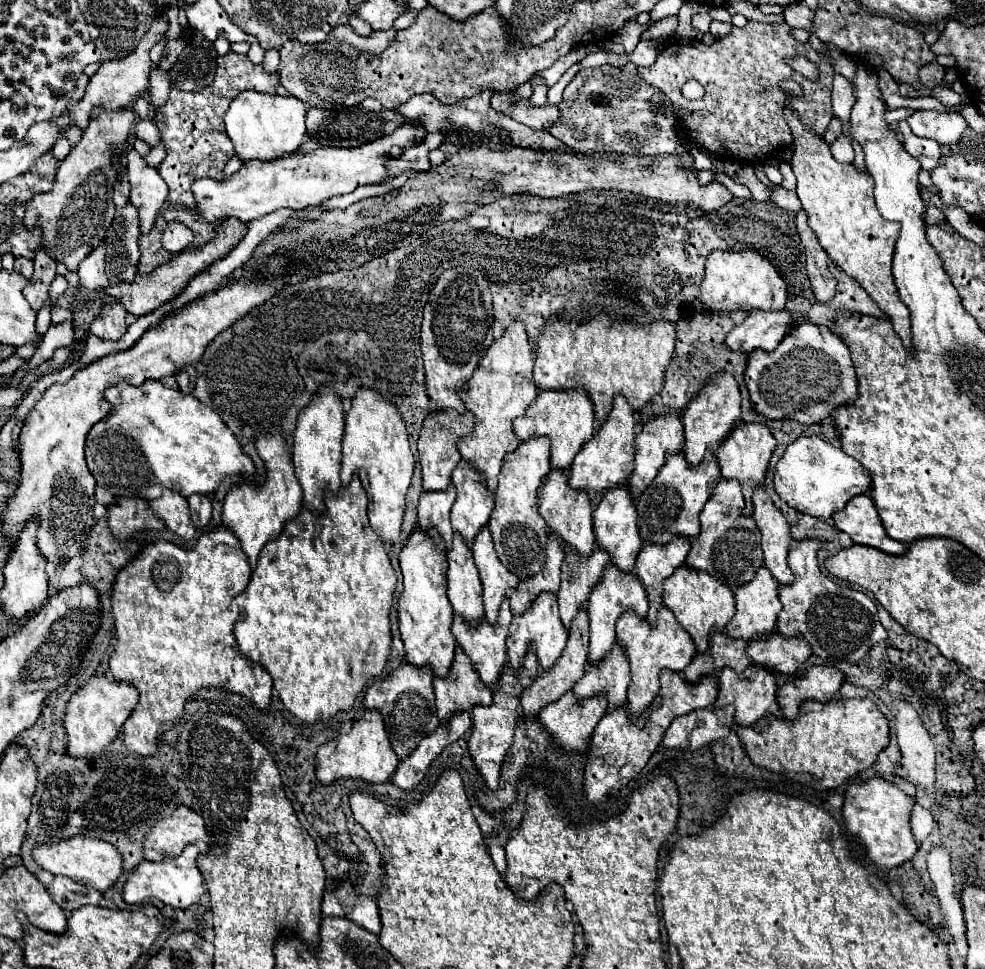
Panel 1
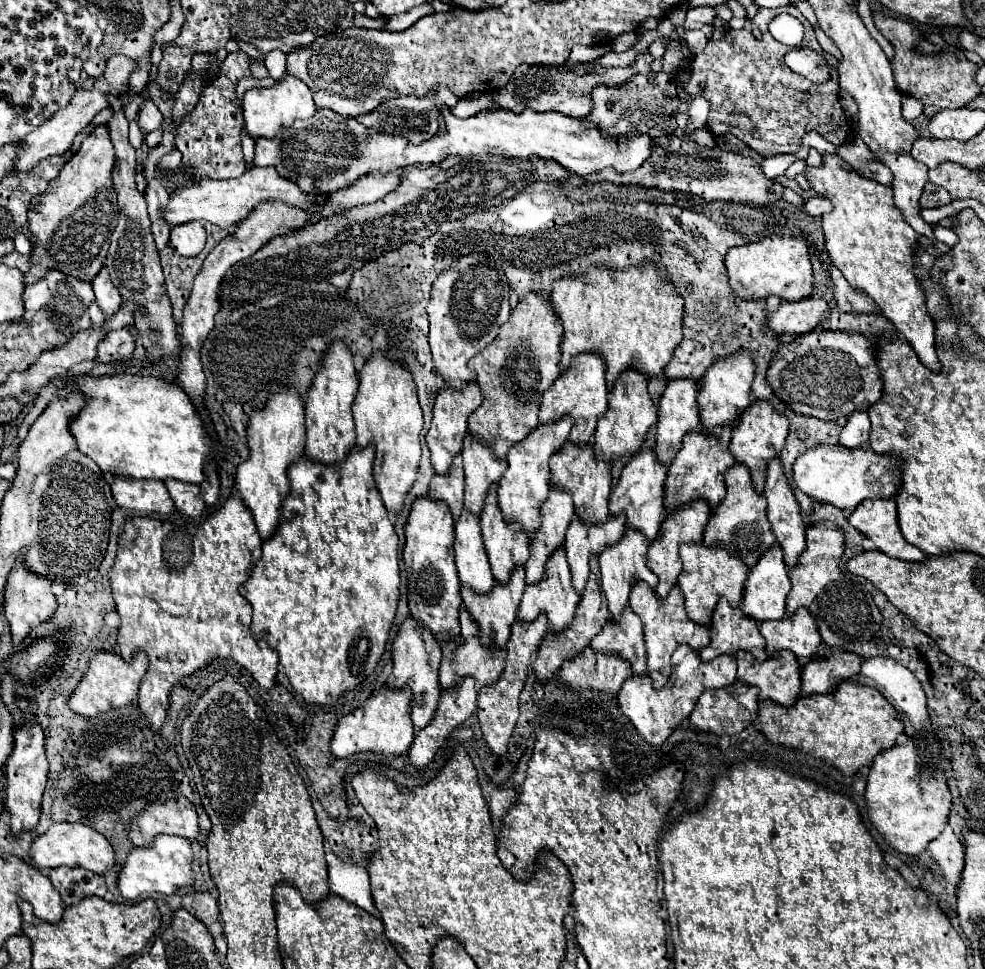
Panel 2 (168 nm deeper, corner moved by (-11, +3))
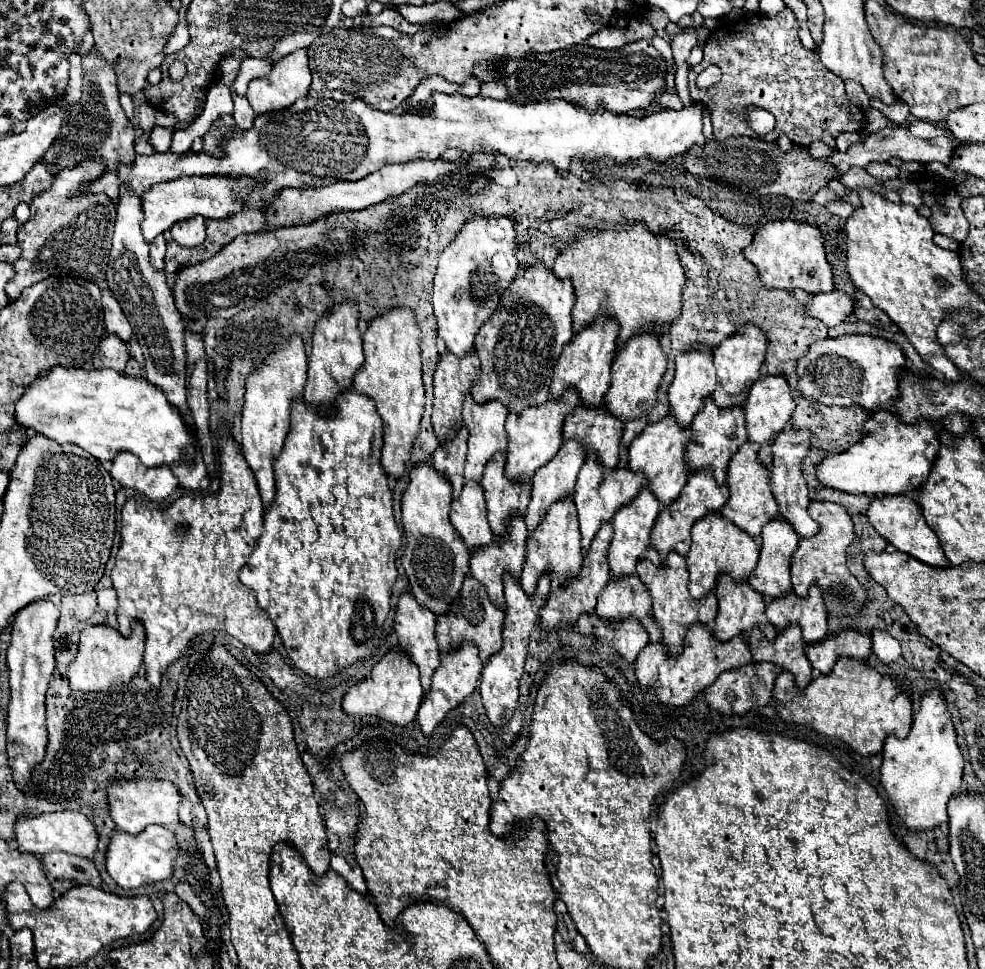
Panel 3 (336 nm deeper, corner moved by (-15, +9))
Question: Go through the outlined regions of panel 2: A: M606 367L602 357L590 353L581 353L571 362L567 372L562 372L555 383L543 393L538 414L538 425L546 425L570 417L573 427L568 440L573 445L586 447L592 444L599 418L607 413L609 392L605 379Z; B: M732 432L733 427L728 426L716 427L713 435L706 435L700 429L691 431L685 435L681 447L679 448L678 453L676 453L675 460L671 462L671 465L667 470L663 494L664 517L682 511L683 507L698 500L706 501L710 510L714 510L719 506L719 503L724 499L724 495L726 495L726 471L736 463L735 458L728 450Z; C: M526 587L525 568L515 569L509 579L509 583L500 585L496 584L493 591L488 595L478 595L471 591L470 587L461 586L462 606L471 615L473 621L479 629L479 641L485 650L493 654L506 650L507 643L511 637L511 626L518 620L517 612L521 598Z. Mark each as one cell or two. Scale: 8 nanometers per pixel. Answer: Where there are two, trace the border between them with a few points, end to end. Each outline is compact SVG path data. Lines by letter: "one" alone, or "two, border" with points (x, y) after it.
A: one
B: one
C: one

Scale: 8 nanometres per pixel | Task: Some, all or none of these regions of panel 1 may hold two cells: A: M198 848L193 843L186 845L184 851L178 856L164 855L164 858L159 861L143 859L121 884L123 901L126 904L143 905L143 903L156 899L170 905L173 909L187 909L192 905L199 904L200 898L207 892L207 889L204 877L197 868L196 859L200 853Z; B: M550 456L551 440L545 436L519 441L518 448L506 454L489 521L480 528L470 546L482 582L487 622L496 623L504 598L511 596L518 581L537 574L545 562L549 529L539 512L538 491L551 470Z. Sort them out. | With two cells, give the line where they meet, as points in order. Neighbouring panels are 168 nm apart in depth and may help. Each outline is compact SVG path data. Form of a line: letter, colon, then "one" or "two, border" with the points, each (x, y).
A: one
B: two, border (487, 524), (497, 557), (519, 580)

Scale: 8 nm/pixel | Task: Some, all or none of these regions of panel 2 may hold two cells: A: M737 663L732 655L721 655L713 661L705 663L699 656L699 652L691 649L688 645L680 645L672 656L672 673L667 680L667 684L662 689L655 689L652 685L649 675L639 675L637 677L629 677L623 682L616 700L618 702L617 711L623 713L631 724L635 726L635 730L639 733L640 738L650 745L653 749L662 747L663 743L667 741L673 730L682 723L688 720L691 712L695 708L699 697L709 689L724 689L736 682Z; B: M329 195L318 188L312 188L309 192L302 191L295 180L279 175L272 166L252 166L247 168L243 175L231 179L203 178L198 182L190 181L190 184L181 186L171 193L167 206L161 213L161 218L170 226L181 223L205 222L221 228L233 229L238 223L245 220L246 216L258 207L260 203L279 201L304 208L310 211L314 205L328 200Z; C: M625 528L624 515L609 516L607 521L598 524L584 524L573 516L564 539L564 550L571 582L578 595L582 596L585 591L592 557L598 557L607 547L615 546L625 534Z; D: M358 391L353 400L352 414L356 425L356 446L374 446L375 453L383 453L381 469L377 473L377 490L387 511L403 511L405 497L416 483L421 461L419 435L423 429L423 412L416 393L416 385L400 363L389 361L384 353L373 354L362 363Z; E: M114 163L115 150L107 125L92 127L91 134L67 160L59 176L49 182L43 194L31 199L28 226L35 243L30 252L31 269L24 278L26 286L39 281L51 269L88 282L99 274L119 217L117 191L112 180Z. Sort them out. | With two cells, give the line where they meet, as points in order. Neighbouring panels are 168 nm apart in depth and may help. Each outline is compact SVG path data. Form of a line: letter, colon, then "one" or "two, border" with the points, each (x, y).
A: one
B: one
C: one
D: one
E: one

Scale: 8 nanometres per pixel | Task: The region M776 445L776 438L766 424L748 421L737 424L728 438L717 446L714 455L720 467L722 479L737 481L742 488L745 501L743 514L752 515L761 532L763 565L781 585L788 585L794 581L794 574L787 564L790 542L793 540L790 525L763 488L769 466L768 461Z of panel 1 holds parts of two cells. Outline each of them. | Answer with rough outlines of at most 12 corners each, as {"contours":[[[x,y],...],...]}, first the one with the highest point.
{"contours":[[[737,424],[714,455],[722,479],[737,481],[753,513],[776,448],[770,428]],[[763,485],[754,489],[751,515],[761,532],[763,565],[781,585],[790,525]]]}

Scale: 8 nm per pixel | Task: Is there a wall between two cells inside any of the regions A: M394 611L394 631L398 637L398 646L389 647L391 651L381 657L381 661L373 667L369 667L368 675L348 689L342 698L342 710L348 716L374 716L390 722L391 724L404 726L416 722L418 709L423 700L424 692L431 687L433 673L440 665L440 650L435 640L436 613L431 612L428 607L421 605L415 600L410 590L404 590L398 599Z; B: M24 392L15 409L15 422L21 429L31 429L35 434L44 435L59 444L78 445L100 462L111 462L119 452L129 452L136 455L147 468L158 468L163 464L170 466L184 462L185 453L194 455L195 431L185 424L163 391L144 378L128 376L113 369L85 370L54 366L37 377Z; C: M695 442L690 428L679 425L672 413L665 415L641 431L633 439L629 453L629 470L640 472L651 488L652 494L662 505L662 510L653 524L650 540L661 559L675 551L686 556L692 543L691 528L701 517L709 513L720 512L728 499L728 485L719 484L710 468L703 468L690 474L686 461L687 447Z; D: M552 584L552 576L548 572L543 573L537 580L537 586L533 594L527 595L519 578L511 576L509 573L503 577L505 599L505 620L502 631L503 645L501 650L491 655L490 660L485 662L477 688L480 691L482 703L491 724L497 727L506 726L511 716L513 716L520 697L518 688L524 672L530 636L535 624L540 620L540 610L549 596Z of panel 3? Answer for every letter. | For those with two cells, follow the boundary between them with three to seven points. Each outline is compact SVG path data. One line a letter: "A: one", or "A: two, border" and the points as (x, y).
A: two, border (397, 647), (418, 668), (419, 682), (424, 691)
B: one
C: two, border (690, 474), (678, 495), (662, 508)
D: one

